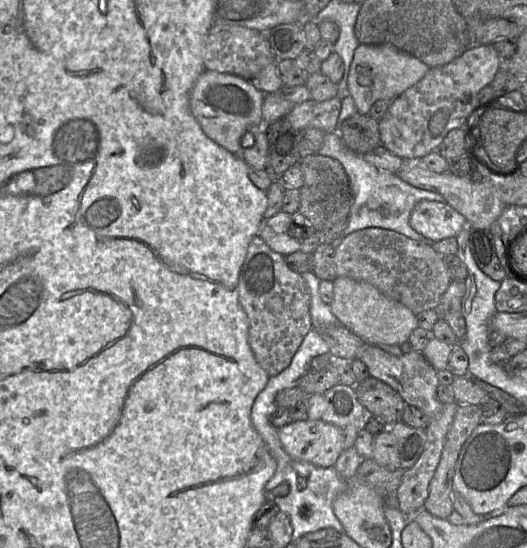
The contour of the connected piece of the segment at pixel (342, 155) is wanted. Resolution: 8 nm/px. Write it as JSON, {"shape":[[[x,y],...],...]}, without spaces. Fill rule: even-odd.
{"shape":[[[338,132],[325,134],[323,144],[318,153],[334,158],[343,165],[347,175],[351,179],[354,196],[349,222],[341,234],[331,242],[331,246],[334,249],[350,233],[369,227],[393,230],[408,238],[433,246],[434,242],[428,240],[412,228],[410,225],[410,216],[415,205],[422,200],[446,202],[441,194],[414,187],[399,178],[396,173],[379,169],[365,161],[361,155],[353,152],[344,145]]]}

